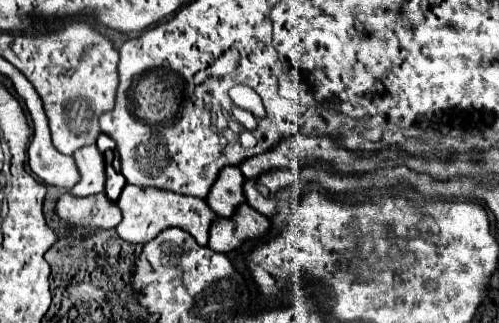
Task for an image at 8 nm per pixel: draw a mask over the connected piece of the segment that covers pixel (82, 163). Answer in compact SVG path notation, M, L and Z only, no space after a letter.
M95 145L79 149L75 155L75 165L79 171L79 181L69 191L73 197L89 197L103 191L105 173L103 173L103 155Z

